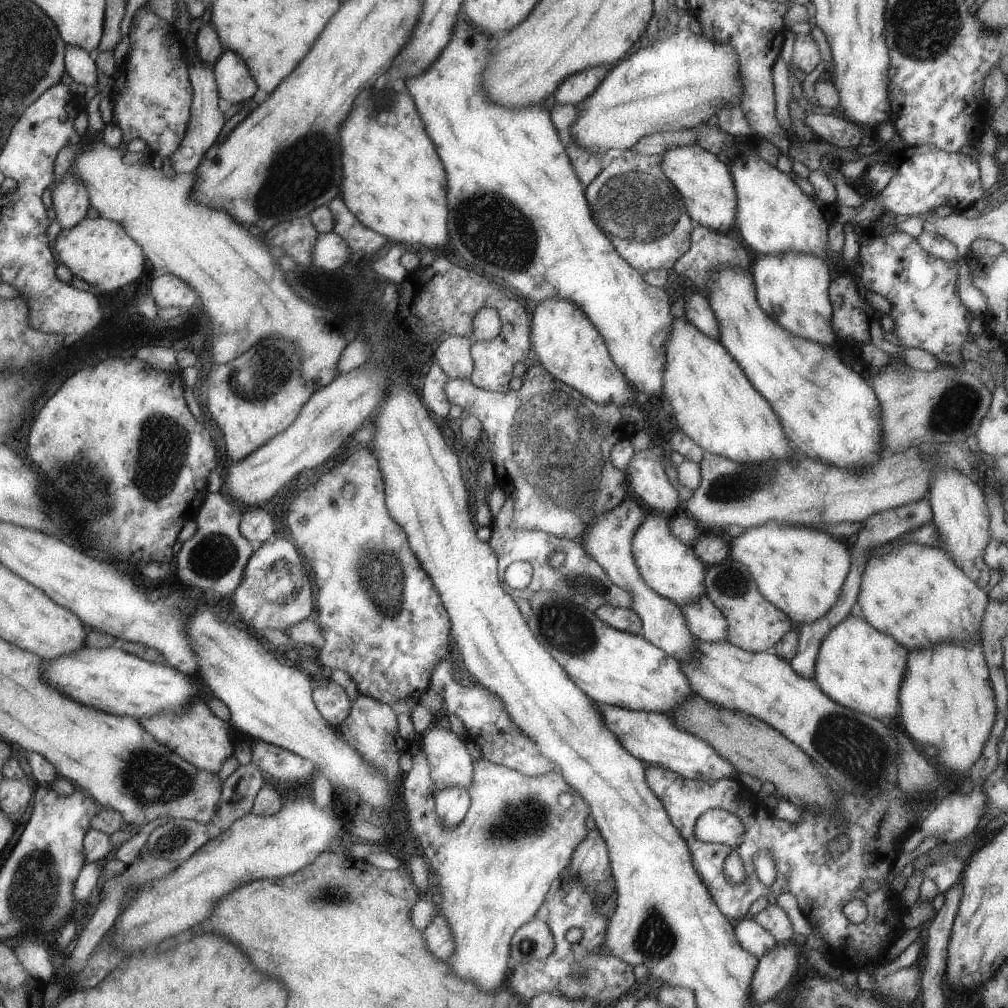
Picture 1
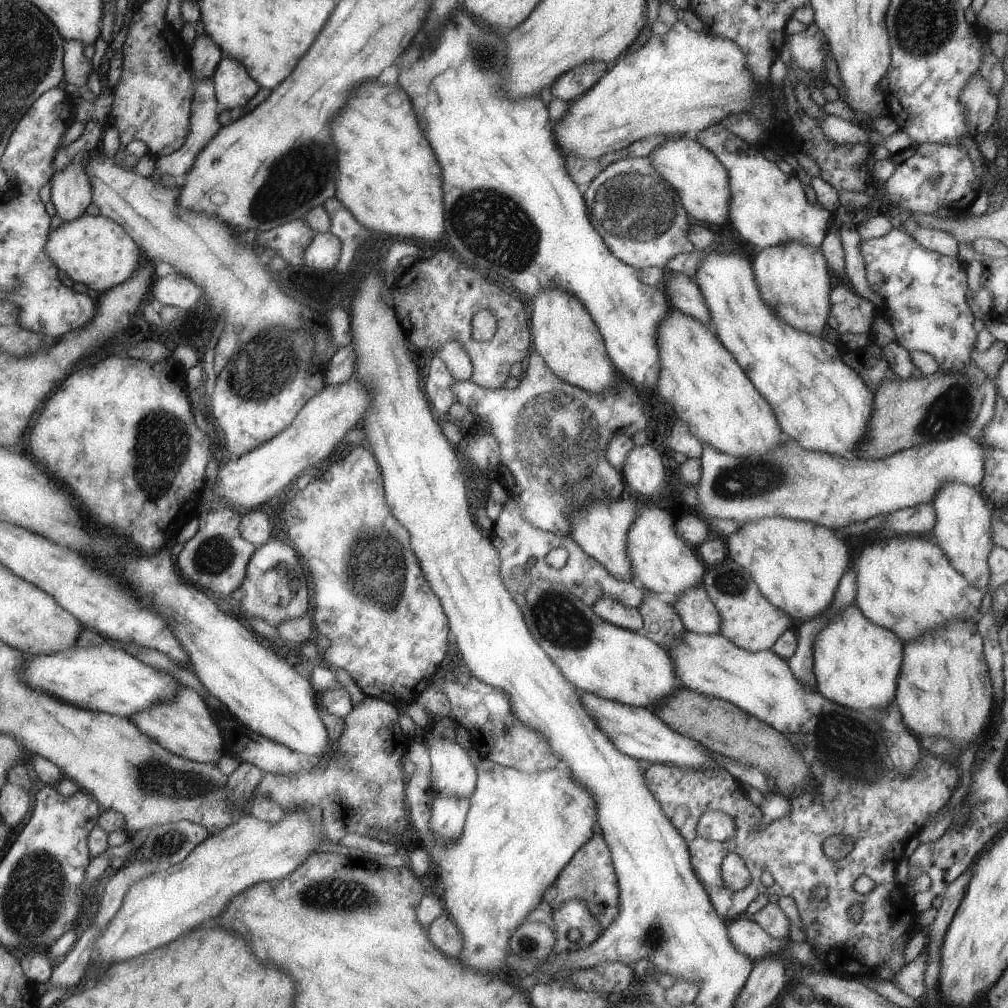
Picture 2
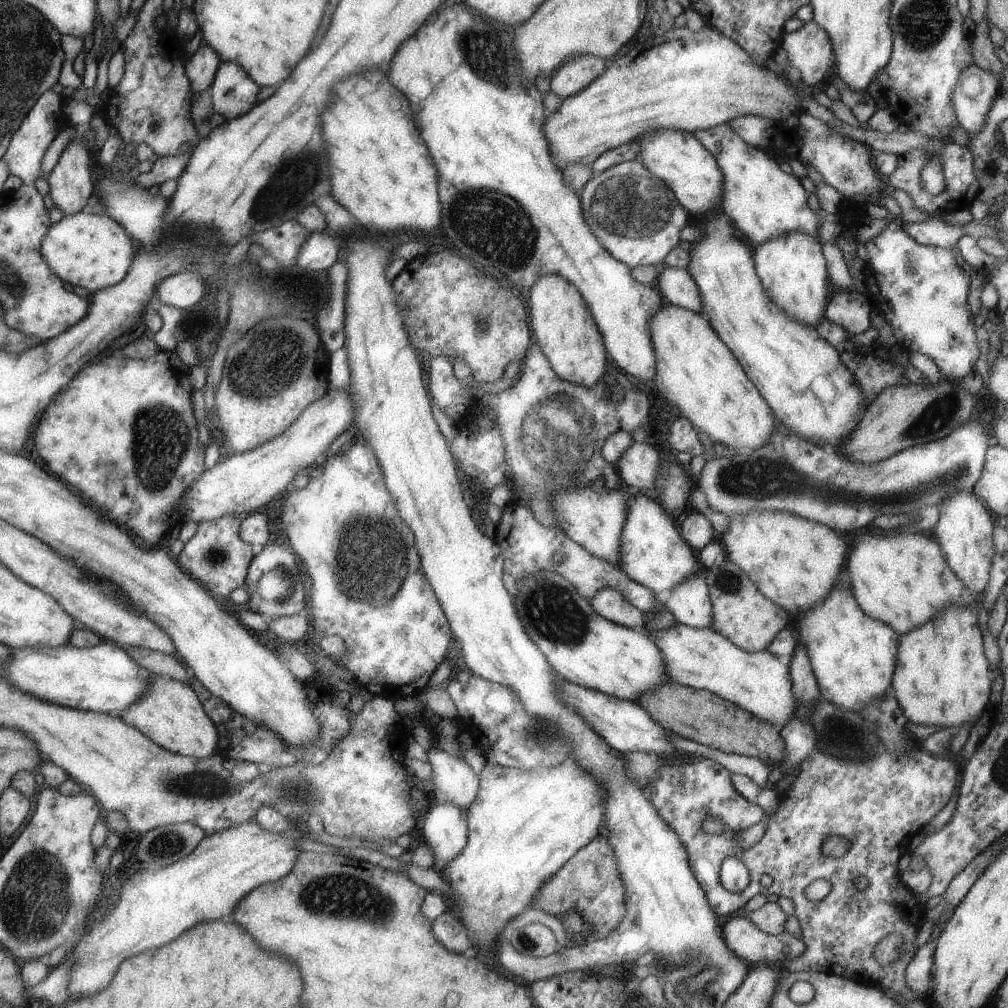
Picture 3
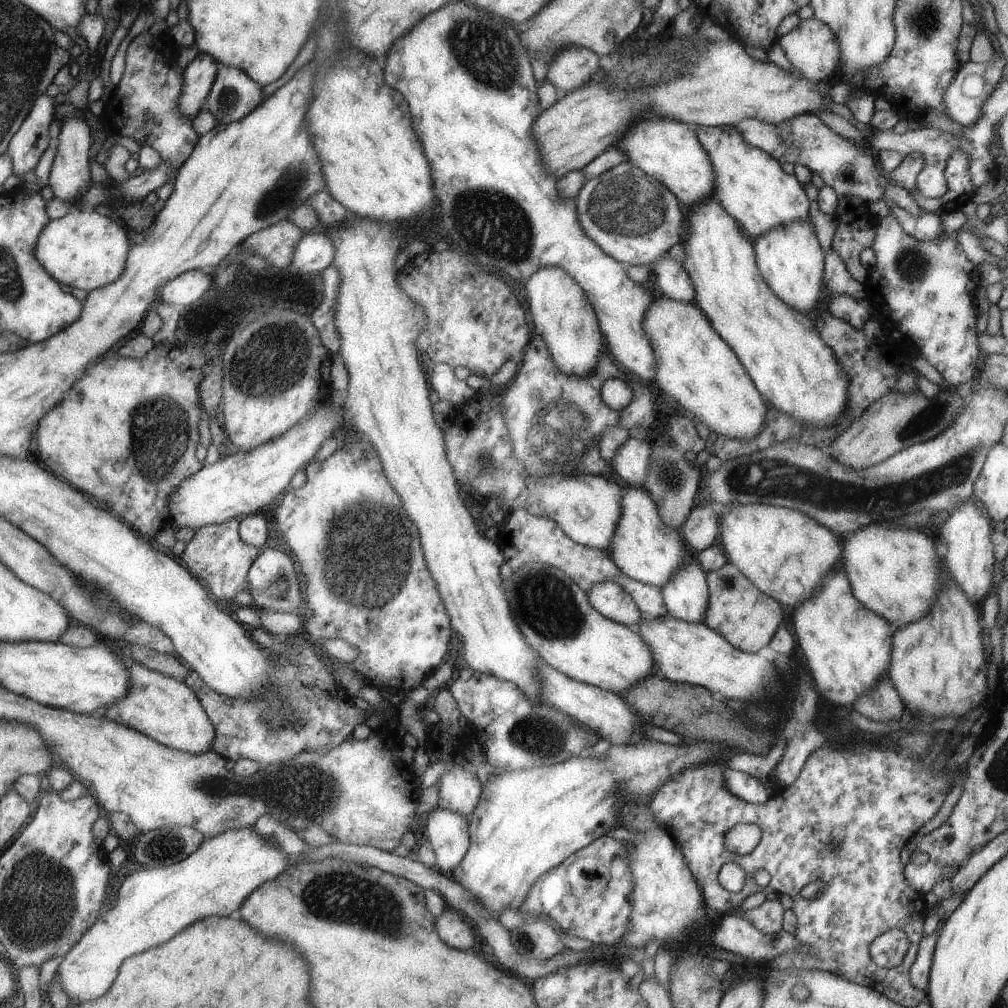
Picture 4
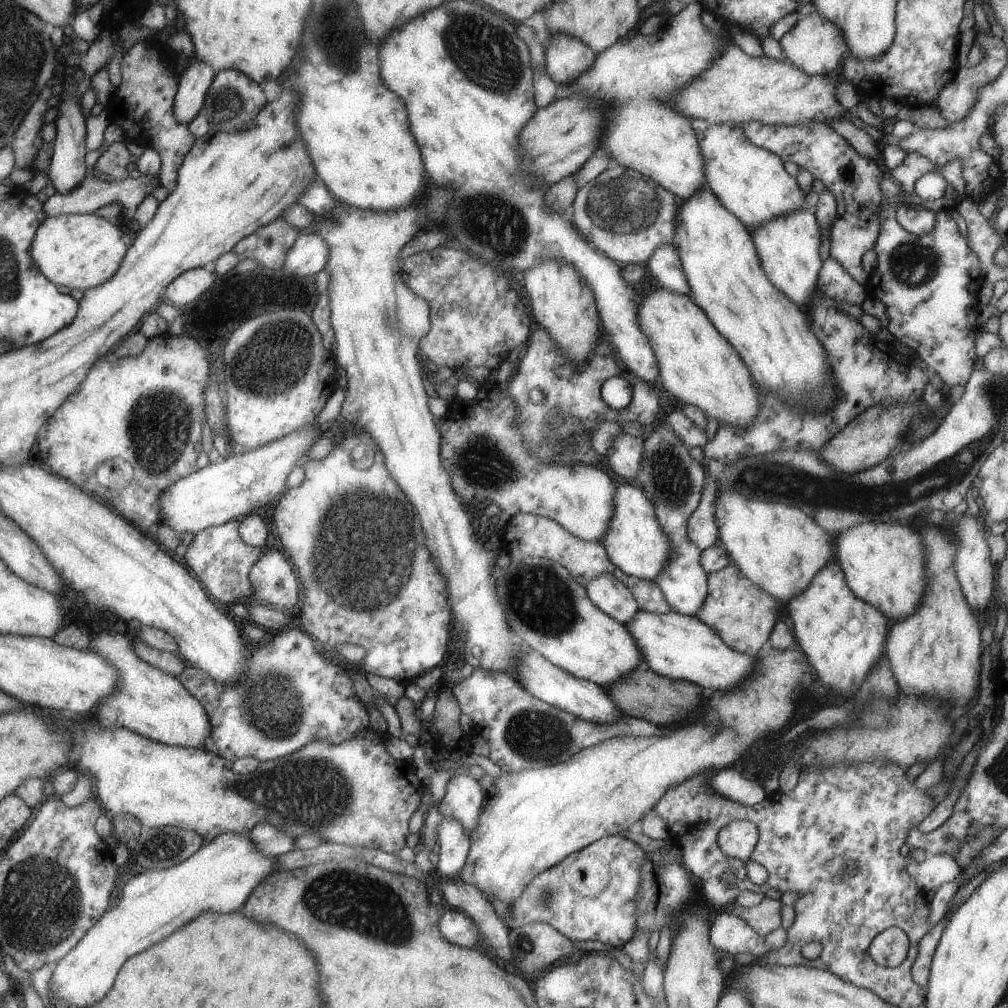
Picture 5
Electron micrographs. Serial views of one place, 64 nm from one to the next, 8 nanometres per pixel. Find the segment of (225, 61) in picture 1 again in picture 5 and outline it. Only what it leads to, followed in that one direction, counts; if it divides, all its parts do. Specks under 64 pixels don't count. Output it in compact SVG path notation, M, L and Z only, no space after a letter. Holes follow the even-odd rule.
M232 68L223 69L215 73L202 104L200 114L204 116L209 124L209 132L231 132L231 130L245 130L251 126L251 120L267 100L256 82L245 76L238 70Z

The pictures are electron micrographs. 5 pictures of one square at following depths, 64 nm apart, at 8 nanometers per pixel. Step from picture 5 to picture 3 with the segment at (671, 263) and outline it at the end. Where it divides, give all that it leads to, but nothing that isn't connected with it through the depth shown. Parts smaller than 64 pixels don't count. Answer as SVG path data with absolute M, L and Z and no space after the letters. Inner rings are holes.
M673 266L657 267L657 286L663 300L691 310L695 314L702 314L703 306L699 300L697 285L686 268L673 268Z

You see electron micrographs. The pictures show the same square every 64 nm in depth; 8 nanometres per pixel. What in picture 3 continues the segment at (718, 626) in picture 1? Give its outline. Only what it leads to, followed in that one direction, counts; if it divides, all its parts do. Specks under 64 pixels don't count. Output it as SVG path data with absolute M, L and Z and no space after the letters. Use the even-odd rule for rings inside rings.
M703 571L673 586L669 592L669 598L662 606L676 622L691 628L711 627L713 609Z

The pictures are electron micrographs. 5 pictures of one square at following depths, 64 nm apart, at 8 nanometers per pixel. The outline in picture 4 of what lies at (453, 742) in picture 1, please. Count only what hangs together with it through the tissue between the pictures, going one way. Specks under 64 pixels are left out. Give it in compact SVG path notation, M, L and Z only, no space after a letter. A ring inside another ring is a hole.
M449 766L438 778L439 810L451 810L461 814L469 822L469 814L481 796L481 784L474 774L465 772L462 767Z

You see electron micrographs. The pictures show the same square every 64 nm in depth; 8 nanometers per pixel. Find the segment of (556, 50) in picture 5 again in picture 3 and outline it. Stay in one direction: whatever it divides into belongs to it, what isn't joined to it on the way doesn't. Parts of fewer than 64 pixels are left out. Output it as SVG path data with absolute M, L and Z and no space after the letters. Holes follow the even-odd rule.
M581 56L567 64L563 64L553 76L551 76L551 92L554 92L561 100L577 94L581 88L593 82L605 69L603 60L593 56Z

